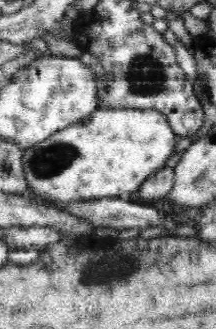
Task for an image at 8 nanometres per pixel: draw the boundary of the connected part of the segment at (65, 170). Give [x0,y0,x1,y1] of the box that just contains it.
[22,109,175,205]

